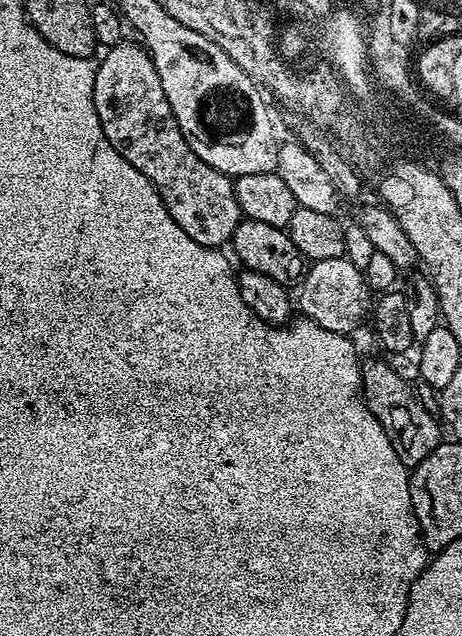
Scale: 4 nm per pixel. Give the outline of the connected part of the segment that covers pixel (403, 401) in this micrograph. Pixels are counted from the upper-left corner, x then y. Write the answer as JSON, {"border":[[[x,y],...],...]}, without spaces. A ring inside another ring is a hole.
{"border":[[[362,358],[361,394],[365,396],[367,409],[375,413],[375,421],[383,425],[383,433],[387,433],[391,449],[395,449],[395,457],[399,457],[405,467],[419,466],[443,441],[443,427],[438,416],[420,404],[410,384],[384,358]]]}

